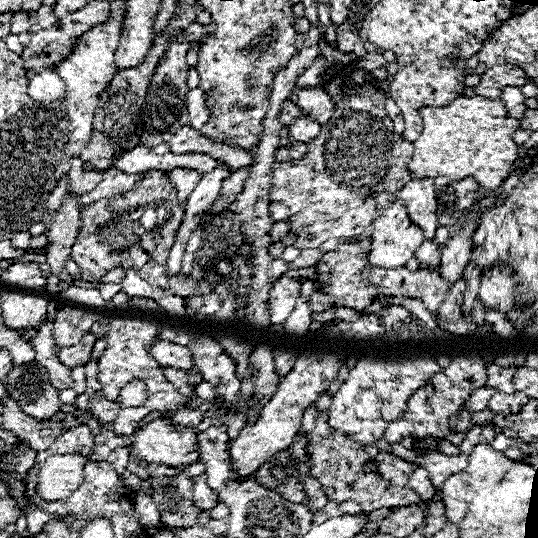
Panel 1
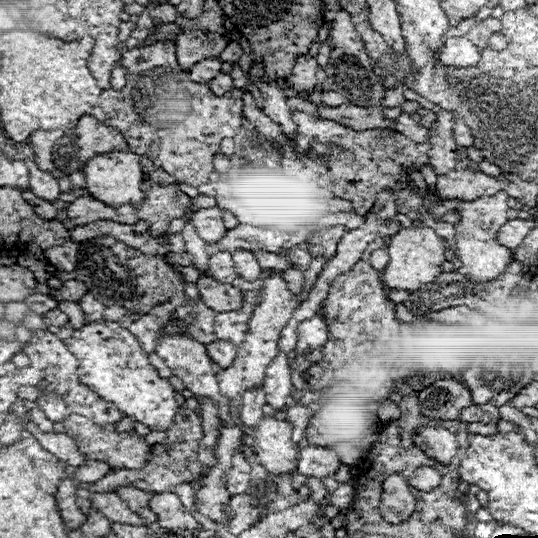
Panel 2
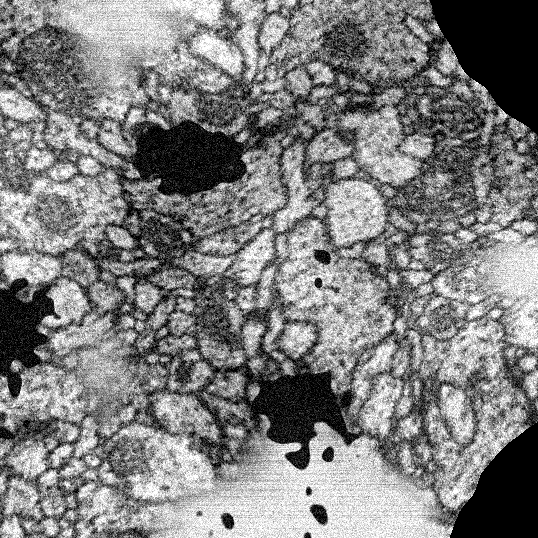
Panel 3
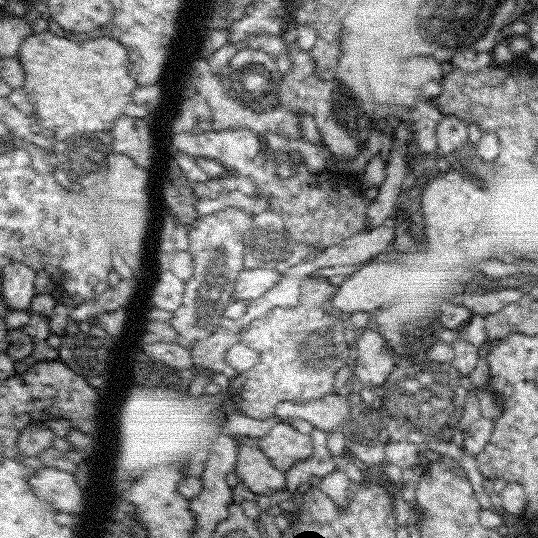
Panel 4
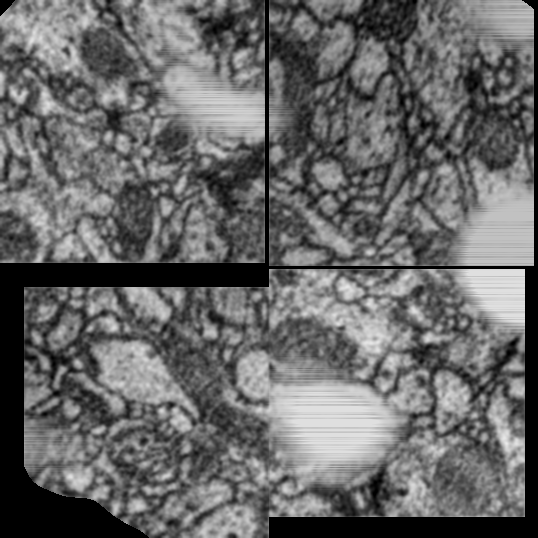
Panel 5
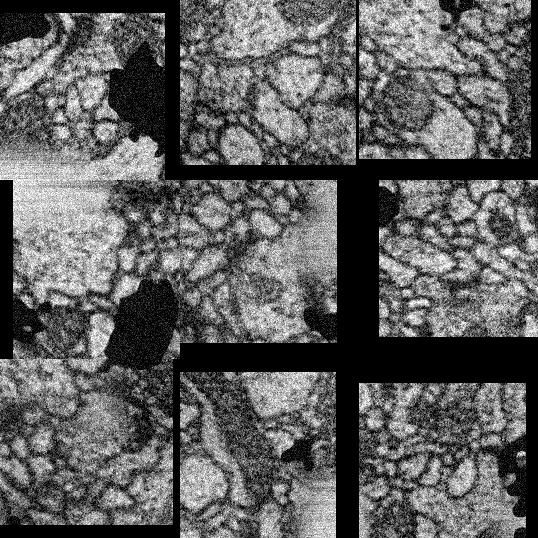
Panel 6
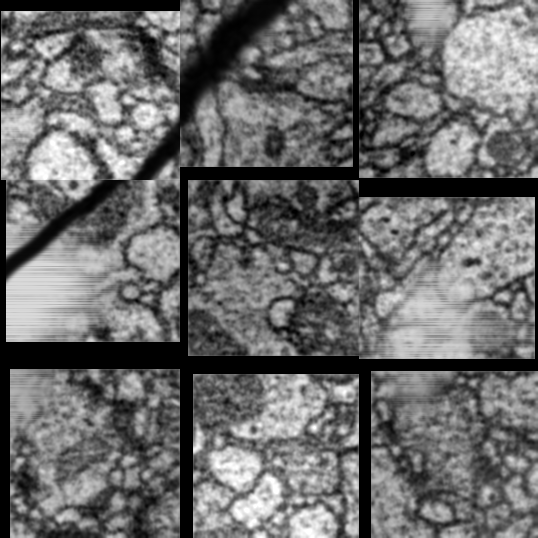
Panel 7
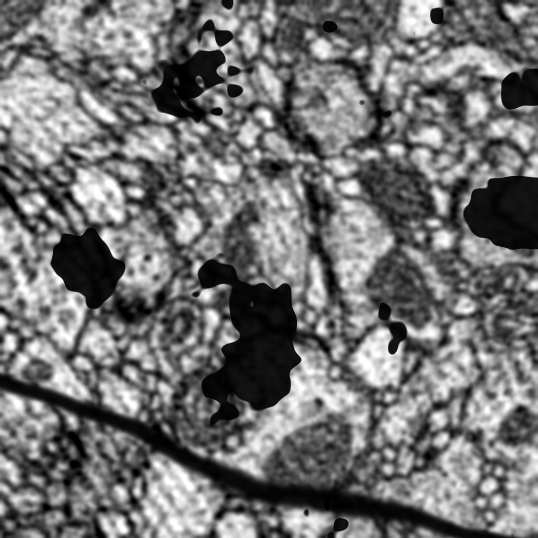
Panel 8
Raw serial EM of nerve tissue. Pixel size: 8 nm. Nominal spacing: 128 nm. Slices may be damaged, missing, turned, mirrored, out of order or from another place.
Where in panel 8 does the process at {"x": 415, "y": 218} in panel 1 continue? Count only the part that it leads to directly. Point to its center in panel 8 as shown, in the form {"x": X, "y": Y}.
{"x": 154, "y": 142}

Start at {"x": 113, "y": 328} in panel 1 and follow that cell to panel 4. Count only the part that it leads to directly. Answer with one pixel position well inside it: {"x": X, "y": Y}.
{"x": 302, "y": 349}

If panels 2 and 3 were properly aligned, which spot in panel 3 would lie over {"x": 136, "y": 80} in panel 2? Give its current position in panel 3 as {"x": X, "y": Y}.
{"x": 21, "y": 206}

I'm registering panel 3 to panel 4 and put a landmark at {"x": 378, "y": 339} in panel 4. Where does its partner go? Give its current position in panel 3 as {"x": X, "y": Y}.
{"x": 404, "y": 258}

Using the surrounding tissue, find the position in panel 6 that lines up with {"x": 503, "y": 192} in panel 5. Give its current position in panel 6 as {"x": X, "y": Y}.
{"x": 456, "y": 142}

